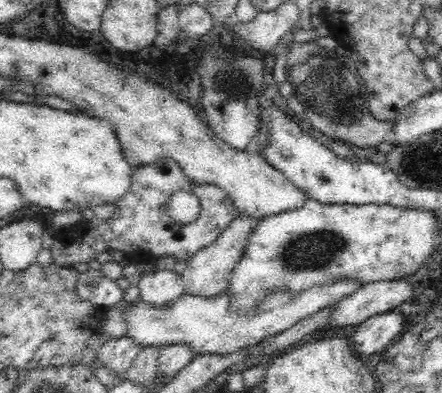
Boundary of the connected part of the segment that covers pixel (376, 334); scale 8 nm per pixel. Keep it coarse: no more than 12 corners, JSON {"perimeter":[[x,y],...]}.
{"perimeter":[[384,311],[357,325],[358,352],[380,354],[402,330],[404,316]]}

